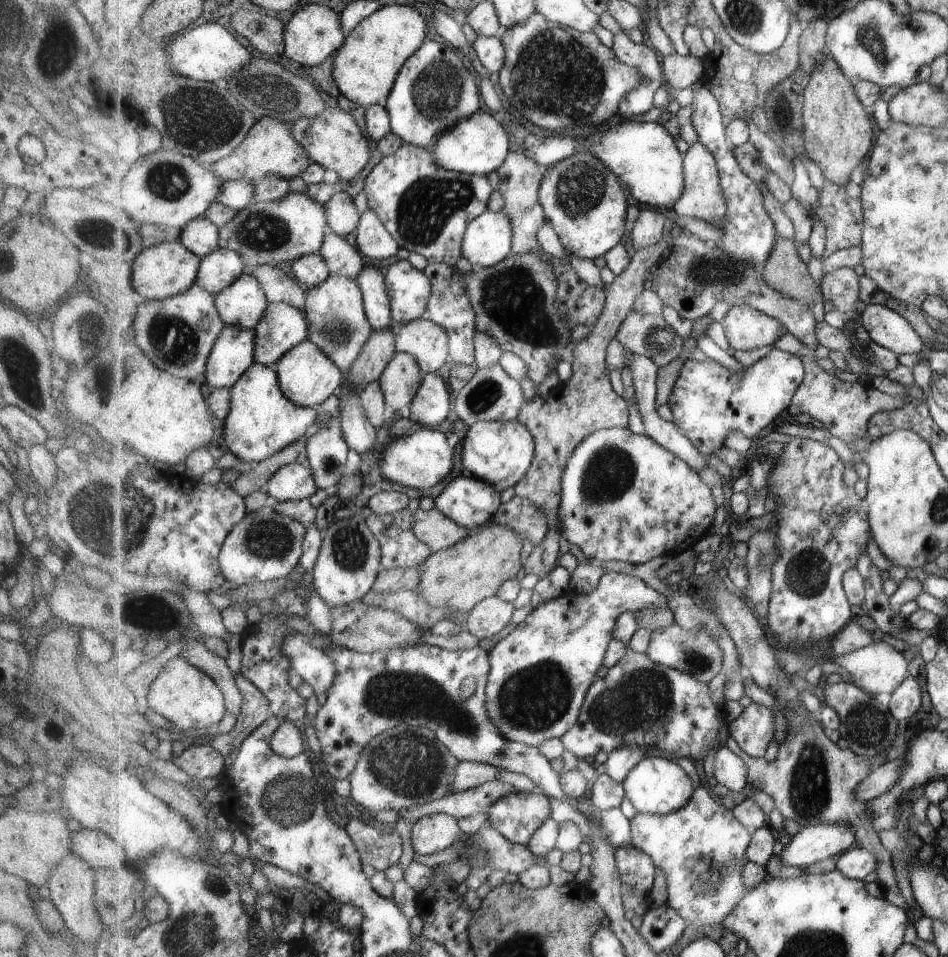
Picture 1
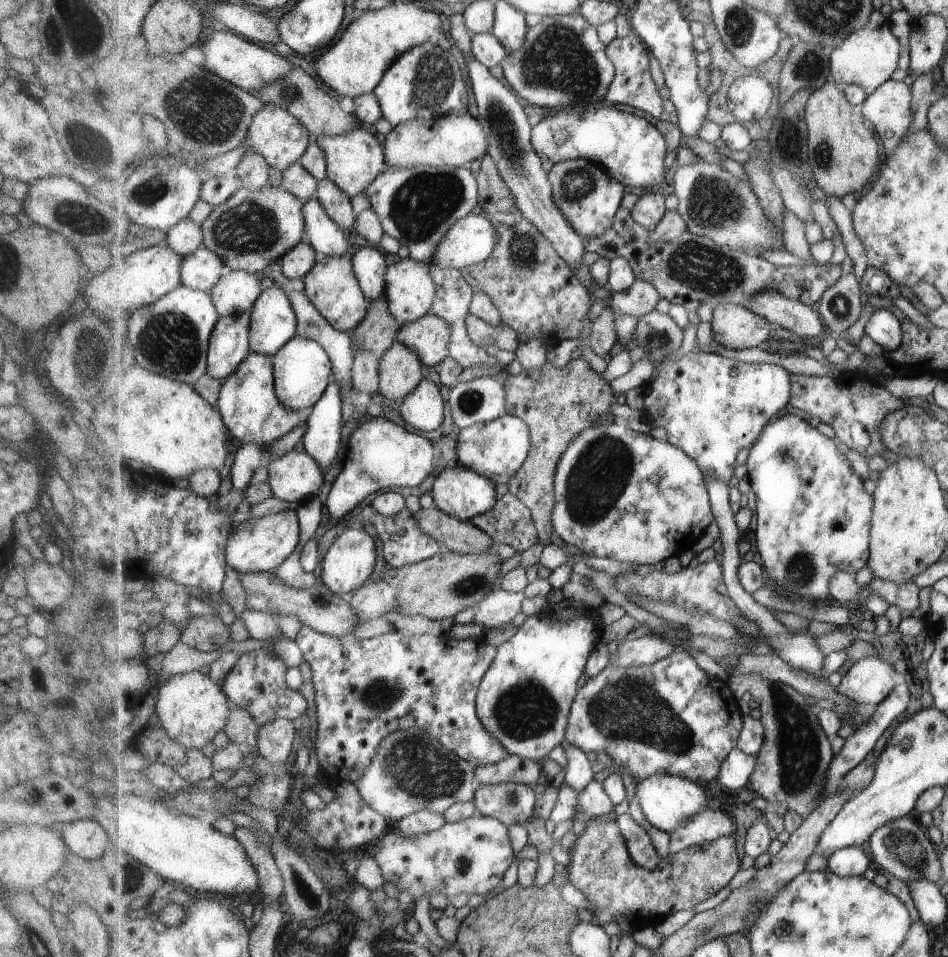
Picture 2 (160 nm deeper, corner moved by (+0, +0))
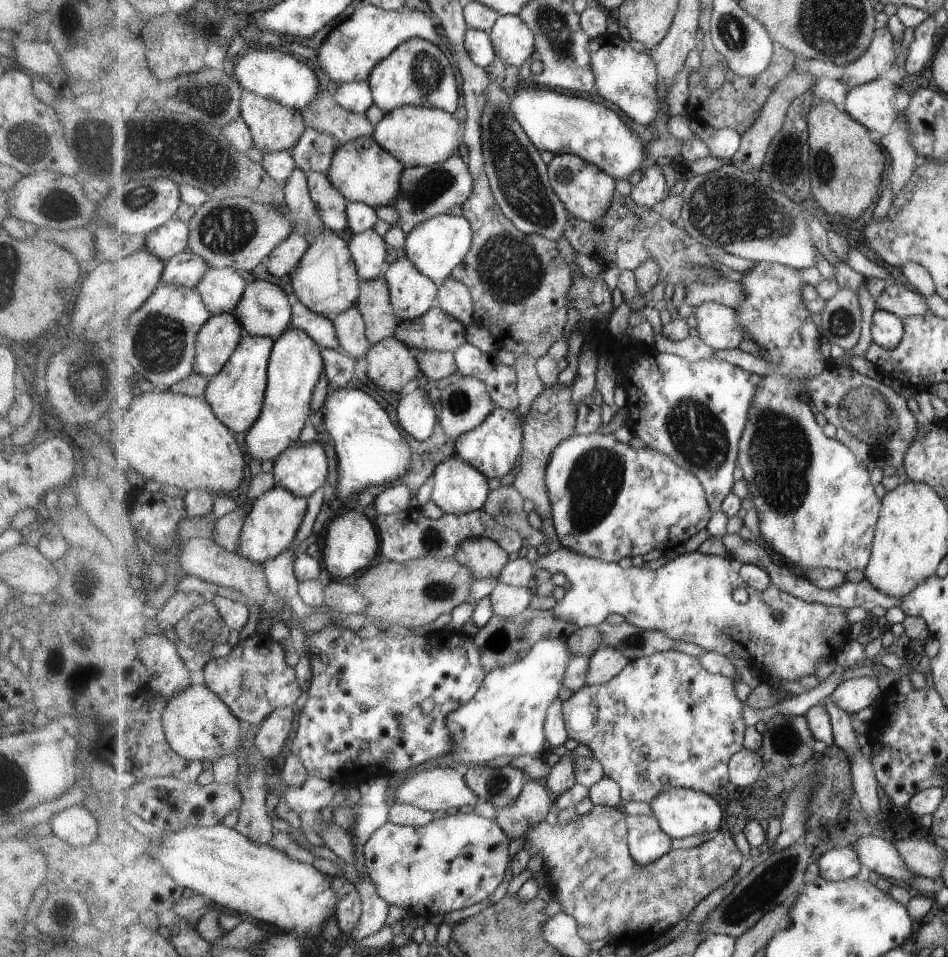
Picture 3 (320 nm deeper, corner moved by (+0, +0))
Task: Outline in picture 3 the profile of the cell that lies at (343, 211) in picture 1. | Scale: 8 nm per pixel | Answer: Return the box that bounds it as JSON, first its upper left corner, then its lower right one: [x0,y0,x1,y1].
[308,173,351,236]

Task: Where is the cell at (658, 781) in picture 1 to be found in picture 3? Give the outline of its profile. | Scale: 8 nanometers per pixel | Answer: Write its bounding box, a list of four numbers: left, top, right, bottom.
[650,787,725,839]

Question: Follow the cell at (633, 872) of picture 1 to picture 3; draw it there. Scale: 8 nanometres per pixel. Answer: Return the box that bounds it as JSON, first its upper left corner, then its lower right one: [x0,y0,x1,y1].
[627,816,673,865]

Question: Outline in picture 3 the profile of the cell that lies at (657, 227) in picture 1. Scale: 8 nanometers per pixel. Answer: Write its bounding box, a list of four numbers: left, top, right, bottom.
[630,165,669,209]

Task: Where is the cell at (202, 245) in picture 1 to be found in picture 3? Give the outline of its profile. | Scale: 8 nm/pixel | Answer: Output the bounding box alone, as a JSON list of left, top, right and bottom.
[146,218,191,262]

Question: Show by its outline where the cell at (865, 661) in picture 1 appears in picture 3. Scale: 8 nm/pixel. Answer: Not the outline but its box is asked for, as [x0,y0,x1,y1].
[831,676,883,714]

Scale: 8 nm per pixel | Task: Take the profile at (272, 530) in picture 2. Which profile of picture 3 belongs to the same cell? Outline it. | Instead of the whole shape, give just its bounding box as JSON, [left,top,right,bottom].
[236,487,307,564]

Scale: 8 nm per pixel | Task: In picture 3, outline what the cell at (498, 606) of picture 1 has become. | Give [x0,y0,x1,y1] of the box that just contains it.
[489,581,534,618]

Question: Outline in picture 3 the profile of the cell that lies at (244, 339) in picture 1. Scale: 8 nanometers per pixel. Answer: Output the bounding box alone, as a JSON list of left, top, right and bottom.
[195,313,246,378]

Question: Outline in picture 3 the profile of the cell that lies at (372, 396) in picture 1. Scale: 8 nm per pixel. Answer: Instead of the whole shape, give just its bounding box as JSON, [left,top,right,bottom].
[333,306,373,360]

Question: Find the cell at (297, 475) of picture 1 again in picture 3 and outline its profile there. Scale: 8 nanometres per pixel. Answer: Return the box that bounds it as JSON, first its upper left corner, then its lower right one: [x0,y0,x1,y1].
[273,441,329,498]

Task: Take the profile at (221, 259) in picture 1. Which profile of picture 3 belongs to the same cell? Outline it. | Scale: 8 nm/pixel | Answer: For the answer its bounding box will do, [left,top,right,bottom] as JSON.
[163,249,212,289]

